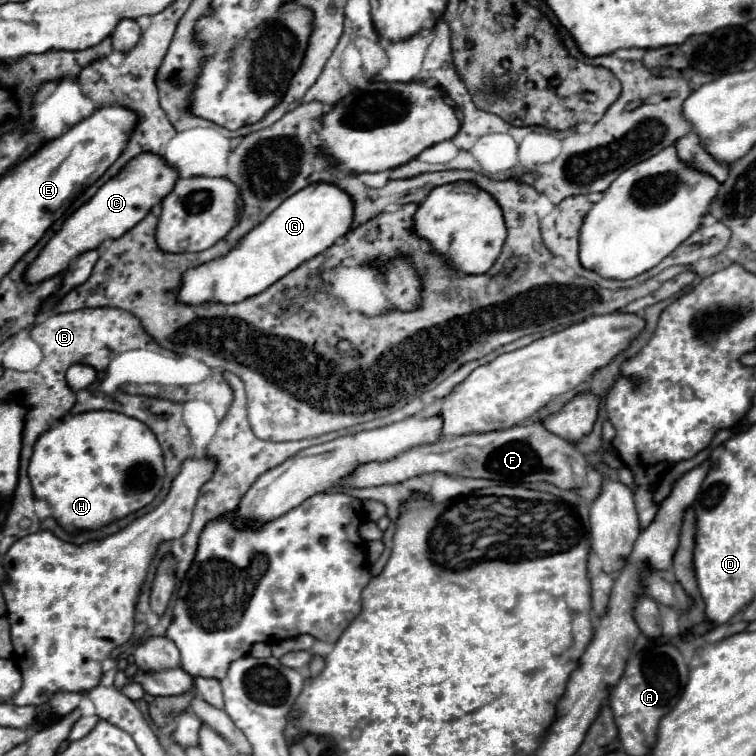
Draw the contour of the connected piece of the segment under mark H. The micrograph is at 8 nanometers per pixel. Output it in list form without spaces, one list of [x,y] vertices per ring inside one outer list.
[[[86,411],[80,415],[66,415],[60,423],[56,423],[56,427],[50,427],[44,435],[40,435],[30,457],[28,477],[34,497],[44,499],[52,507],[56,523],[64,531],[78,535],[82,531],[94,531],[110,525],[150,505],[162,489],[166,467],[160,443],[146,423],[116,411]]]

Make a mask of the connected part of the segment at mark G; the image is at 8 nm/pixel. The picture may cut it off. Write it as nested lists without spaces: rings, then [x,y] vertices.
[[[312,183],[288,197],[264,223],[256,225],[244,239],[240,239],[238,247],[228,255],[196,269],[188,269],[178,299],[182,303],[200,305],[206,301],[238,303],[246,297],[258,295],[300,263],[334,245],[350,231],[352,221],[354,201],[344,189],[334,183]]]

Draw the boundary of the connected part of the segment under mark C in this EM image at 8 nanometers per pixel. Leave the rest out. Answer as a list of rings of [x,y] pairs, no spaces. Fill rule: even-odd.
[[[146,151],[144,155],[138,155],[136,159],[128,161],[116,177],[106,181],[88,203],[78,207],[62,223],[60,231],[54,233],[54,237],[40,251],[40,255],[28,265],[28,269],[24,273],[24,281],[28,285],[38,285],[46,279],[58,277],[82,253],[98,249],[106,239],[122,237],[128,229],[132,229],[136,223],[140,223],[154,205],[162,203],[162,199],[172,191],[176,181],[178,181],[176,169],[170,167],[160,155],[156,155],[152,151]]]

